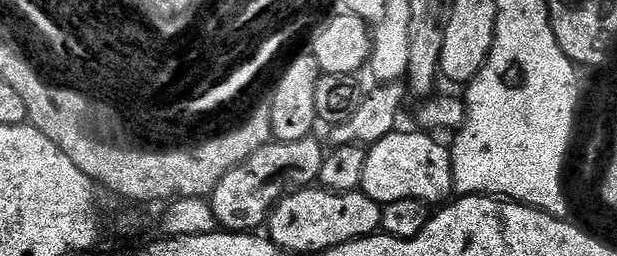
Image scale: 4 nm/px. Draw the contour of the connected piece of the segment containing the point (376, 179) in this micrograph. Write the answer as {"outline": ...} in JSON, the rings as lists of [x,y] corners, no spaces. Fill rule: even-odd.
{"outline":[[[396,132],[371,145],[365,160],[362,193],[380,204],[410,198],[419,198],[428,204],[443,204],[452,197],[455,181],[450,149],[446,145],[442,146],[435,139],[438,137],[430,133],[414,133]]]}

